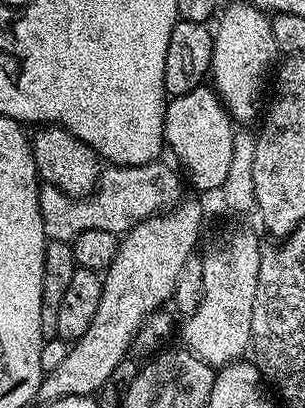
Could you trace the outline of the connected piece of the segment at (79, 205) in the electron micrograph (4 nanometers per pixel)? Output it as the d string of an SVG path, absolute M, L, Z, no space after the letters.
M162 160L146 165L109 165L99 173L95 191L85 198L70 197L54 185L46 183L38 189L45 236L53 242L72 242L86 231L123 235L139 223L174 209L183 196L179 176L172 167L162 163Z

